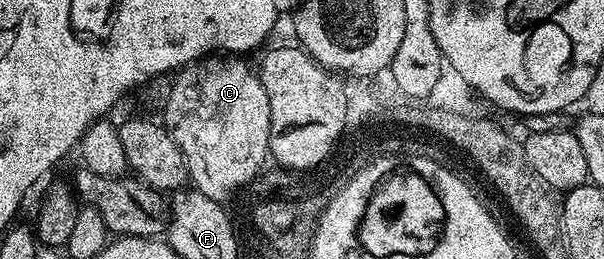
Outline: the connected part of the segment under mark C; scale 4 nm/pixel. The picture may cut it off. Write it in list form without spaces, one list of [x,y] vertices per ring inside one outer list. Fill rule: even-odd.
[[[241,60],[231,61],[234,61],[231,65],[214,69],[211,73],[204,74],[199,81],[193,81],[190,77],[178,77],[171,94],[164,98],[166,132],[172,135],[184,155],[192,185],[194,181],[193,188],[219,203],[225,202],[229,193],[234,193],[237,189],[245,190],[263,172],[270,151],[270,100],[261,85],[259,74],[253,68],[250,70],[248,66],[241,65],[238,62]]]

